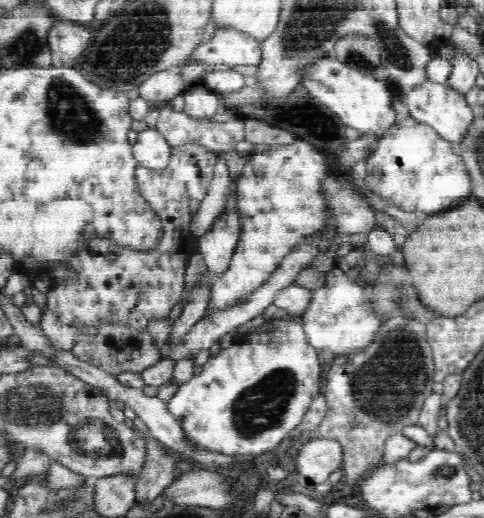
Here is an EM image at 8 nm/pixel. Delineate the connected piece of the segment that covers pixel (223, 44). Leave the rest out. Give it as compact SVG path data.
M233 29L215 30L214 35L197 43L190 57L206 65L224 63L231 67L258 66L262 61L261 40Z

